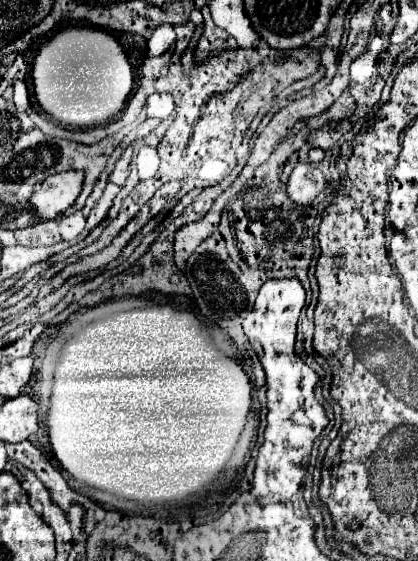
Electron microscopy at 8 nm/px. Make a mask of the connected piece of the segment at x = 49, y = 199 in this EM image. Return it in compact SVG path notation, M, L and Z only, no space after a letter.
M69 170L55 176L49 176L43 180L41 188L33 192L31 206L33 212L39 214L43 220L55 218L57 214L63 214L67 208L71 208L81 194L85 172L81 170Z

